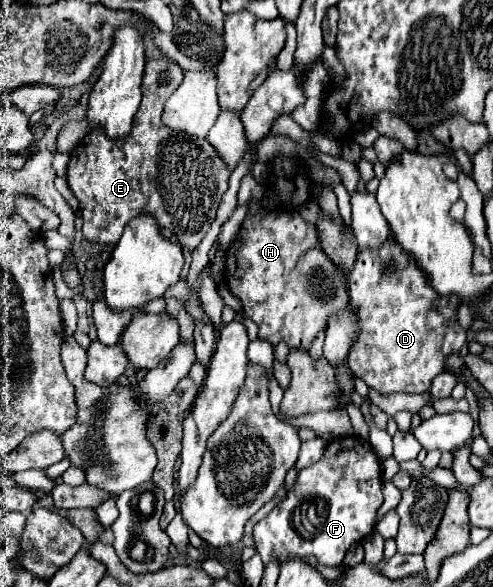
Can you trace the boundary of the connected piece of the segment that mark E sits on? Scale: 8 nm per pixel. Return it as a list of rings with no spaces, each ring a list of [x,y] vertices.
[[[149,59],[145,63],[145,73],[143,73],[143,101],[141,107],[133,119],[133,127],[129,135],[117,143],[110,140],[102,129],[97,129],[87,133],[69,153],[69,165],[67,165],[67,181],[75,197],[79,199],[81,205],[81,215],[83,215],[83,235],[91,243],[101,243],[101,245],[117,245],[121,239],[121,233],[125,225],[139,217],[139,215],[151,215],[155,217],[159,227],[165,227],[173,231],[175,241],[183,247],[193,251],[205,233],[209,231],[211,223],[215,221],[217,207],[221,203],[223,193],[227,191],[227,179],[229,179],[229,169],[227,163],[221,159],[221,155],[215,151],[207,139],[199,139],[195,135],[187,135],[181,131],[173,131],[161,121],[163,107],[171,93],[181,85],[185,71],[169,59]]]

